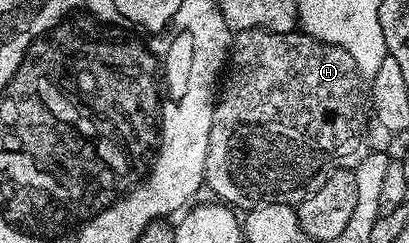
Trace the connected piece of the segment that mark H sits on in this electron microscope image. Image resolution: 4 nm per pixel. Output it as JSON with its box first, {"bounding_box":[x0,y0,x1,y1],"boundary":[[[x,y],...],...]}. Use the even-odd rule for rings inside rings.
{"bounding_box":[205,28,371,212],"boundary":[[[264,28],[236,31],[229,51],[227,73],[224,75],[223,85],[220,87],[219,97],[216,99],[211,116],[211,136],[207,136],[205,186],[213,193],[210,195],[241,212],[255,208],[259,204],[287,204],[296,207],[307,196],[319,192],[319,188],[323,188],[323,180],[327,180],[327,176],[333,171],[353,170],[371,152],[369,141],[371,114],[367,109],[366,91],[364,89],[361,91],[361,85],[363,79],[357,70],[355,60],[351,60],[351,52],[343,48],[321,42],[304,32],[280,34]]]}

